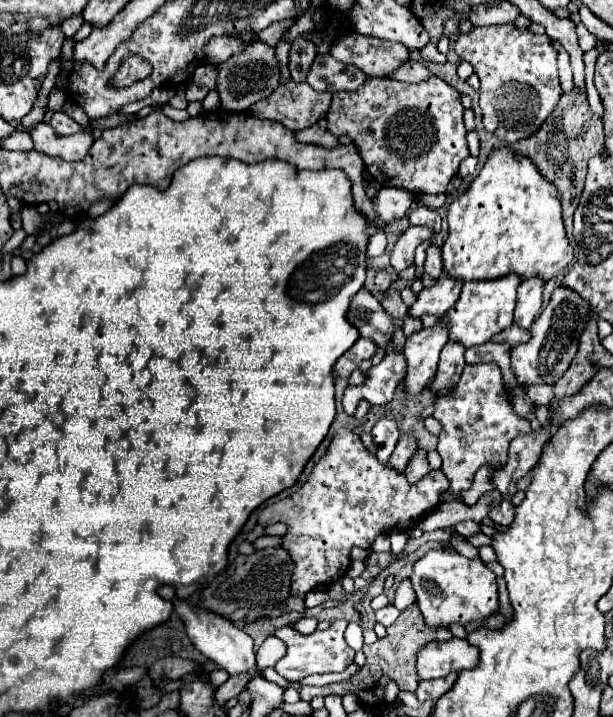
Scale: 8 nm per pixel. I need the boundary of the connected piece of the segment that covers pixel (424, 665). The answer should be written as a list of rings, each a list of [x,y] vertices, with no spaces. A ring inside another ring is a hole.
[[[450,639],[446,643],[428,643],[428,647],[420,649],[418,653],[418,679],[438,679],[450,673],[458,673],[462,669],[474,669],[478,663],[478,647],[472,647],[466,639]]]

